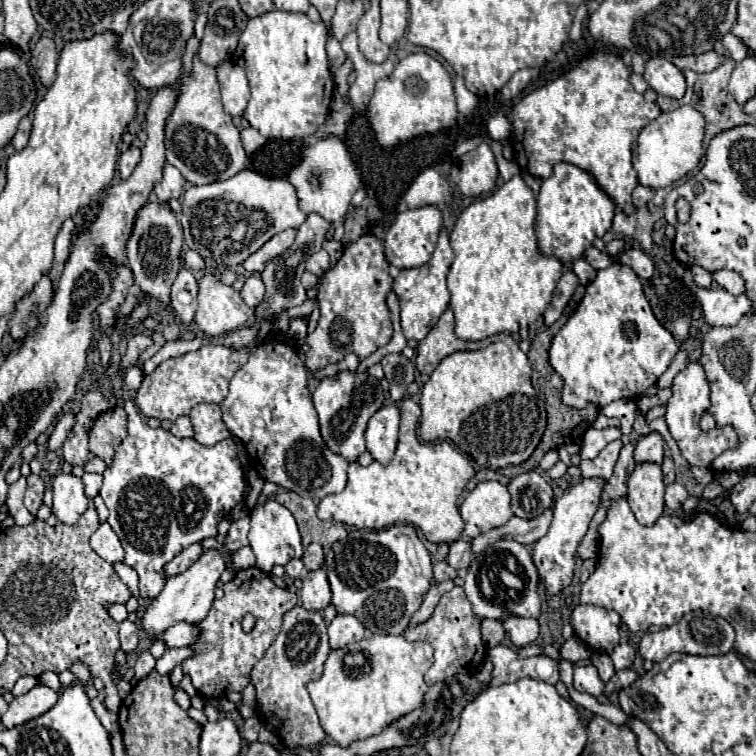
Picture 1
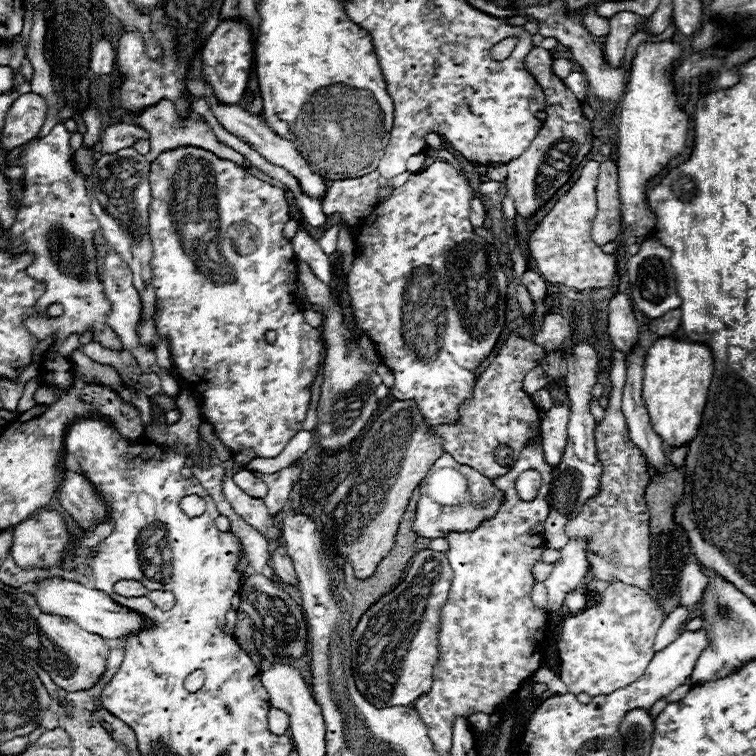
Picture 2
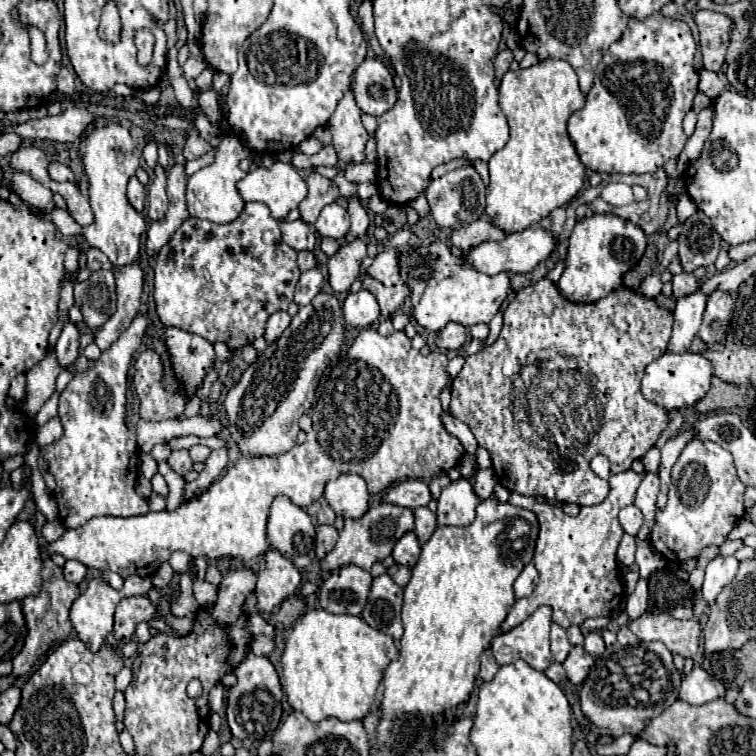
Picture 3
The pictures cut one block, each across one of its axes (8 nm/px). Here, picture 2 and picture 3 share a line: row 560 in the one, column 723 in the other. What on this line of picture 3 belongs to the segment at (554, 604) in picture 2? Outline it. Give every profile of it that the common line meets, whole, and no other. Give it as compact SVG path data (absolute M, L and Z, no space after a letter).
M718 556L706 568L706 580L702 584L702 594L708 604L716 600L720 590L732 582L738 572L738 560L734 556Z

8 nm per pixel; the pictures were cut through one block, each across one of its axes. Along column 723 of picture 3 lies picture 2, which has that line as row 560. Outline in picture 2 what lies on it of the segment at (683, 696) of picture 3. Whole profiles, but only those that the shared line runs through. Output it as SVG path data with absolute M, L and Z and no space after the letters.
M688 554L684 560L684 568L680 572L680 604L690 606L696 600L700 600L704 588L708 586L708 576L702 572L698 560L694 554Z

